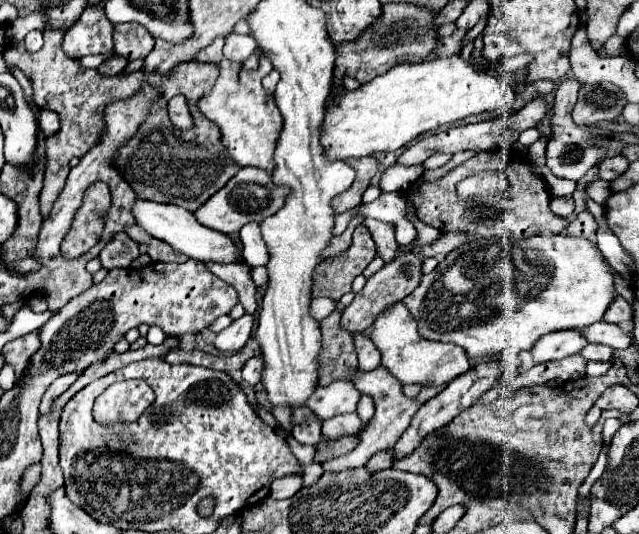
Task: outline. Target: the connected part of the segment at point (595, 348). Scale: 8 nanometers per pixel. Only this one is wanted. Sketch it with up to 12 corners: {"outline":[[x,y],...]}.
{"outline":[[588,344],[580,350],[586,360],[608,362],[612,348]]}

